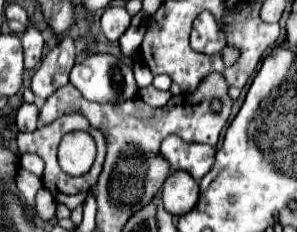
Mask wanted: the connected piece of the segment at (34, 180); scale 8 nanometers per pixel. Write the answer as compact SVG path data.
M19 168L19 172L17 172L17 190L19 190L19 194L21 194L21 198L27 204L31 214L33 214L33 206L35 206L35 194L41 186L43 184L41 184L41 178L37 174L31 174L31 172Z

